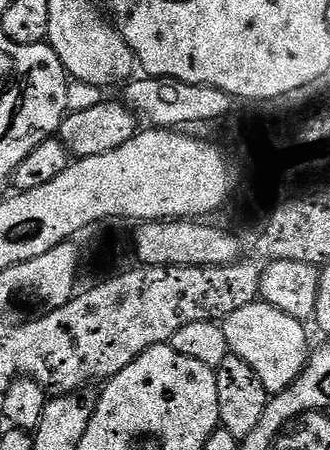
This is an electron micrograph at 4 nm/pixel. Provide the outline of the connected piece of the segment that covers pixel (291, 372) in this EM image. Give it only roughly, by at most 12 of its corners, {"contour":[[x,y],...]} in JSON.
{"contour":[[255,302],[221,321],[267,393],[308,363],[307,325]]}

